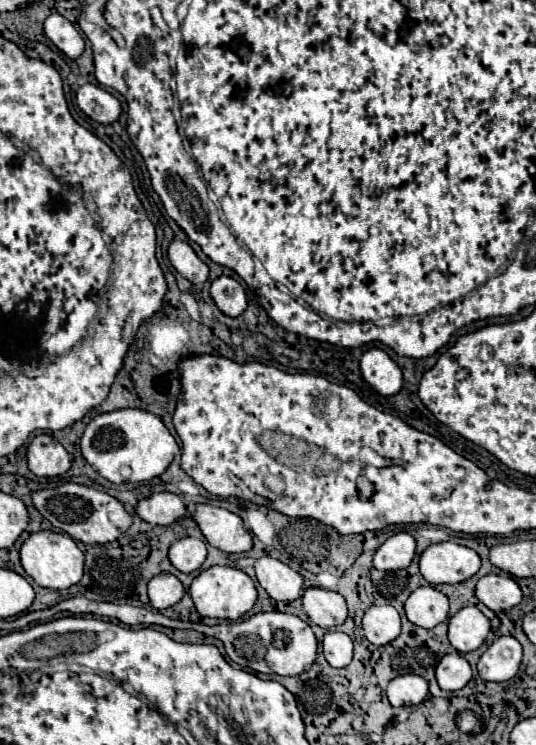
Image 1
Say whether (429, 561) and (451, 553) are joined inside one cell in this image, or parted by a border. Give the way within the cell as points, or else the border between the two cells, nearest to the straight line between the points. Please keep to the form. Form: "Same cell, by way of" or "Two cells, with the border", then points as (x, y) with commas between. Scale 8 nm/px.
Same cell, by way of (443, 563)

